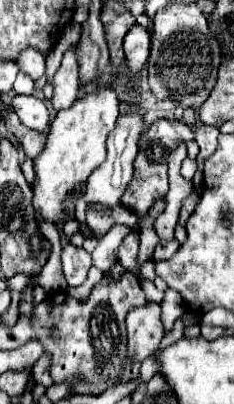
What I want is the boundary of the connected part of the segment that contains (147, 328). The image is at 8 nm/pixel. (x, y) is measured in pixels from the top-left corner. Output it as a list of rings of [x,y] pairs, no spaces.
[[[147,304],[143,308],[131,310],[129,318],[127,318],[127,332],[129,332],[129,336],[127,336],[127,360],[123,364],[127,364],[127,362],[143,362],[145,358],[149,358],[153,354],[153,350],[159,348],[159,342],[161,342],[161,338],[165,334],[163,326],[161,326],[161,306],[159,304]]]

